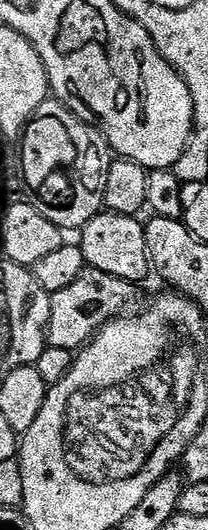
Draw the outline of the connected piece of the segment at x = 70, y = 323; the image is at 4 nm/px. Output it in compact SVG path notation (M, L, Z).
M86 267L85 272L79 274L79 278L75 278L75 282L71 282L71 286L67 286L67 290L59 290L51 295L51 318L47 322L45 331L48 347L71 350L74 353L84 348L97 335L98 328L122 315L121 304L127 303L132 298L133 292L134 289L123 278L115 278L115 274L103 274L103 270Z

